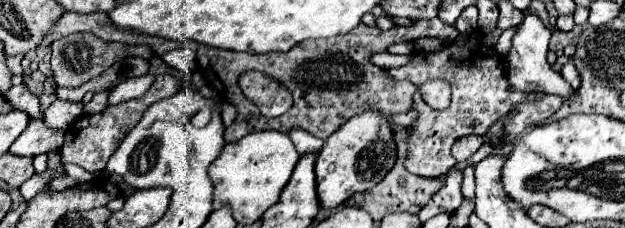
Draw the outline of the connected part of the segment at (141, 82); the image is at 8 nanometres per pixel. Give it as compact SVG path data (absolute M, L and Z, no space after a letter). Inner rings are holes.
M140 75L140 77L132 77L132 79L122 81L108 95L108 105L118 105L122 101L130 101L134 97L140 97L142 93L148 91L148 85L152 85L152 81L154 81L154 75Z

